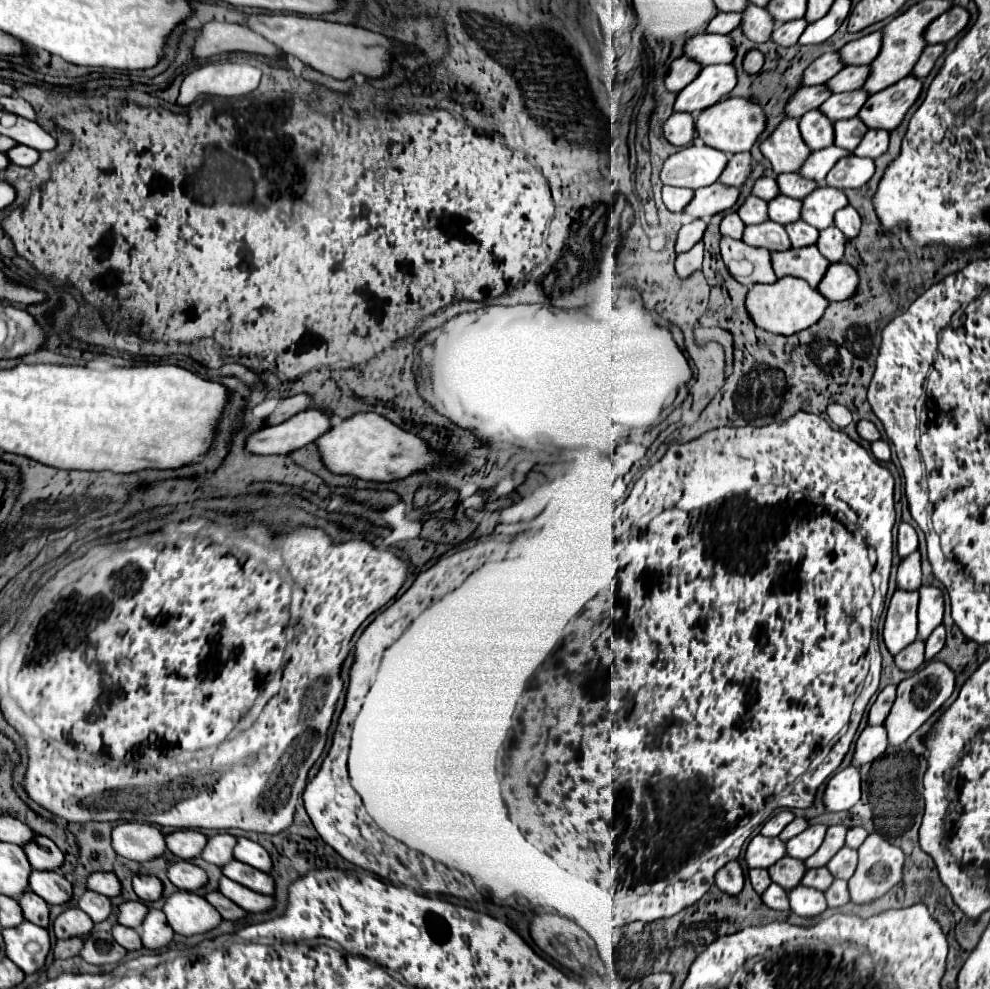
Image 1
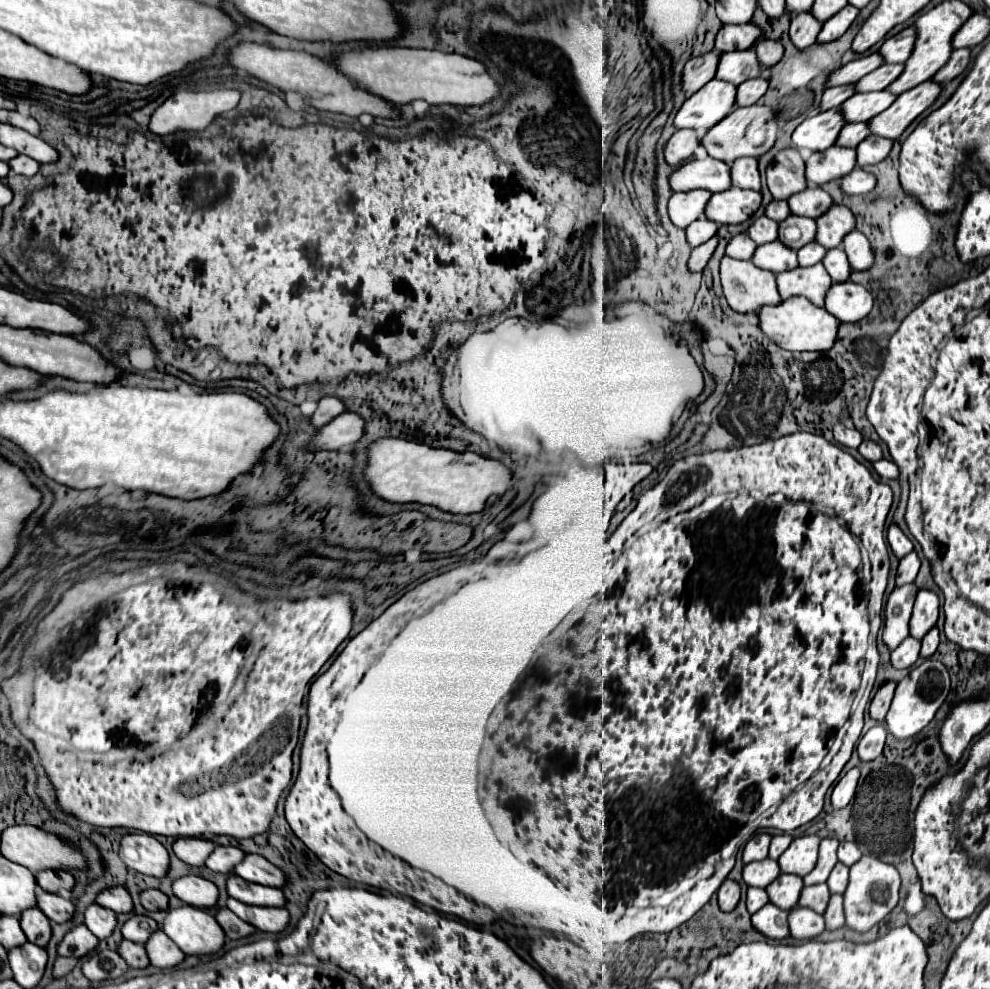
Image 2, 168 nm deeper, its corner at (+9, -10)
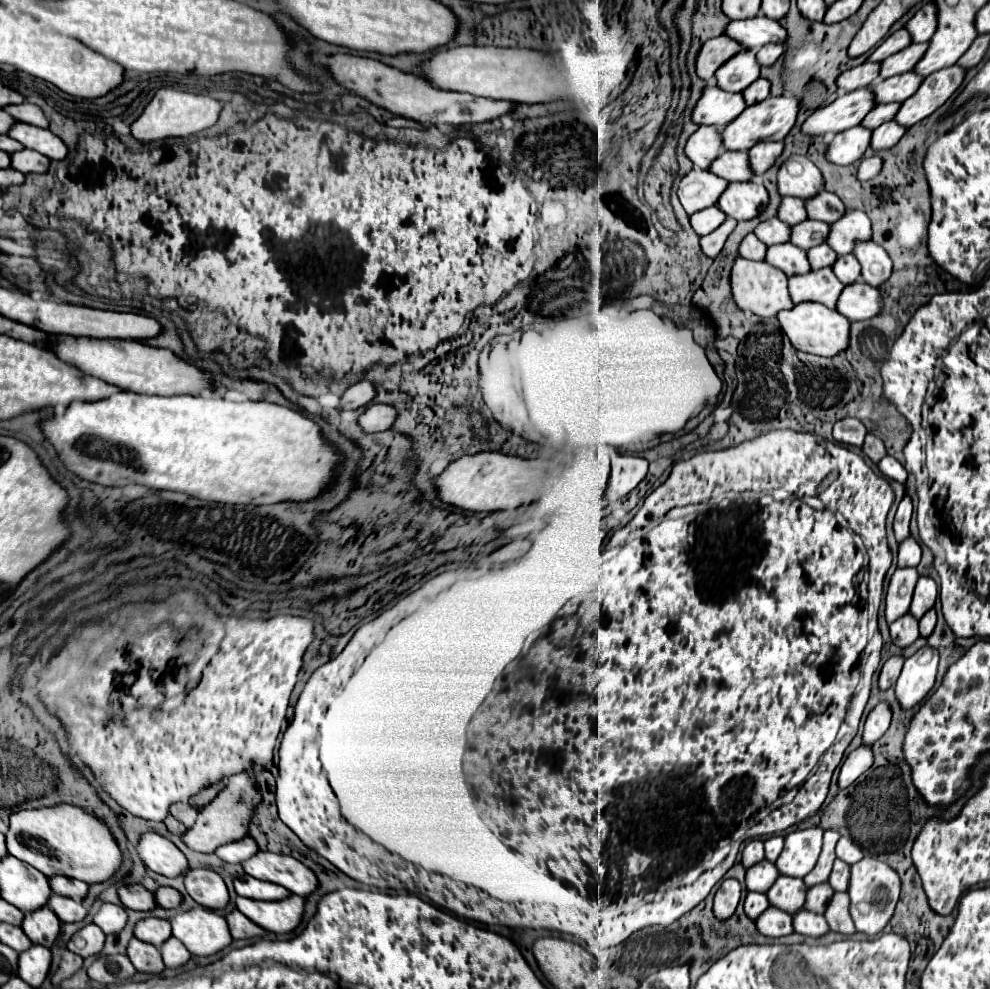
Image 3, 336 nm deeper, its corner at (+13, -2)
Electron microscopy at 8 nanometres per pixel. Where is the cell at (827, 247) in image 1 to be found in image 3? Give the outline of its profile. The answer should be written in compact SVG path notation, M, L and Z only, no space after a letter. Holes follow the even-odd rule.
M844 254L836 258L836 262L832 264L832 272L842 284L852 284L860 278L860 264L854 254Z

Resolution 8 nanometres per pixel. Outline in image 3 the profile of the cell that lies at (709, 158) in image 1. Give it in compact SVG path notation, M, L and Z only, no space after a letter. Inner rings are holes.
M724 152L724 154L720 154L720 158L716 158L708 166L708 172L716 174L728 182L752 180L752 172L748 168L746 152Z

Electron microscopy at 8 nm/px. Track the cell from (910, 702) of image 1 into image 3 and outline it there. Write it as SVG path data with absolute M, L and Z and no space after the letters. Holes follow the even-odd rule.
M924 646L904 662L902 674L894 686L896 700L902 710L910 710L920 704L936 684L938 674L938 650Z

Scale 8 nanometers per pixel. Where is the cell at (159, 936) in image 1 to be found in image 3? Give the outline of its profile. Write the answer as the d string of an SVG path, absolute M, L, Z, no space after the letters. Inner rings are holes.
M170 936L162 946L160 946L160 954L162 954L162 960L166 964L166 968L178 968L182 966L188 958L190 958L190 952L182 946L180 940L176 940L174 936Z

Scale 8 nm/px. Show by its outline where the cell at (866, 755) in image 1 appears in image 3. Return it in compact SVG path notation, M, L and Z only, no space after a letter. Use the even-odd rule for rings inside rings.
M878 704L866 718L866 724L864 724L864 734L862 734L862 740L866 746L872 746L876 740L880 740L884 736L884 732L888 730L890 726L890 708L888 704Z

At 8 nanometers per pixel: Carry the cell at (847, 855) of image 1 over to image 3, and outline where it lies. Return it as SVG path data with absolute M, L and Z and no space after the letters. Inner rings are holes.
M834 860L834 868L832 868L832 874L828 878L830 886L834 890L848 890L848 880L850 880L850 866L842 860Z

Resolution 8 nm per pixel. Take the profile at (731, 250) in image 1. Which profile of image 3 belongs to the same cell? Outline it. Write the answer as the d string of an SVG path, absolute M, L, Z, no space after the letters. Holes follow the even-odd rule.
M736 258L732 272L730 272L730 288L732 288L732 298L740 310L748 310L758 316L774 316L778 310L792 308L792 300L788 294L786 286L786 274L766 262L756 262L756 260L746 260L746 258Z

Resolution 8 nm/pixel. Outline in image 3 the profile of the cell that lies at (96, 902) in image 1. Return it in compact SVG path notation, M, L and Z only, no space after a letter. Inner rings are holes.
M104 902L100 910L94 914L94 924L100 926L104 934L114 934L120 932L126 924L126 908L118 904L108 904Z

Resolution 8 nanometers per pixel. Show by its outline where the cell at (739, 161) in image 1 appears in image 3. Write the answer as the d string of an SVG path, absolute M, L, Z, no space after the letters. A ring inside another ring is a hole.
M758 142L748 150L748 160L754 176L762 176L776 160L776 156L782 152L782 142Z

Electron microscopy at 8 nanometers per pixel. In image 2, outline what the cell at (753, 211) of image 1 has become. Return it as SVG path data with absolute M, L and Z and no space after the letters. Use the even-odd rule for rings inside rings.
M762 216L758 220L754 220L754 224L750 226L748 230L748 236L758 244L768 244L768 242L774 242L778 240L778 222L772 222L770 218Z

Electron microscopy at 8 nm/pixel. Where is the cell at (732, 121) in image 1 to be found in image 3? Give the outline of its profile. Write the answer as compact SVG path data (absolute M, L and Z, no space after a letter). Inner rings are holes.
M770 96L762 102L746 106L742 114L738 114L730 124L720 130L722 146L726 150L748 150L756 142L778 142L782 140L796 122L798 102L792 96Z

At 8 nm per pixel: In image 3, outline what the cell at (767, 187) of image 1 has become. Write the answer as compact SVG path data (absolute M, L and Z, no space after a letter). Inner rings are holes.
M782 196L780 206L778 206L778 218L782 222L786 222L788 226L794 226L796 222L802 222L806 218L804 200L792 198L792 196Z

